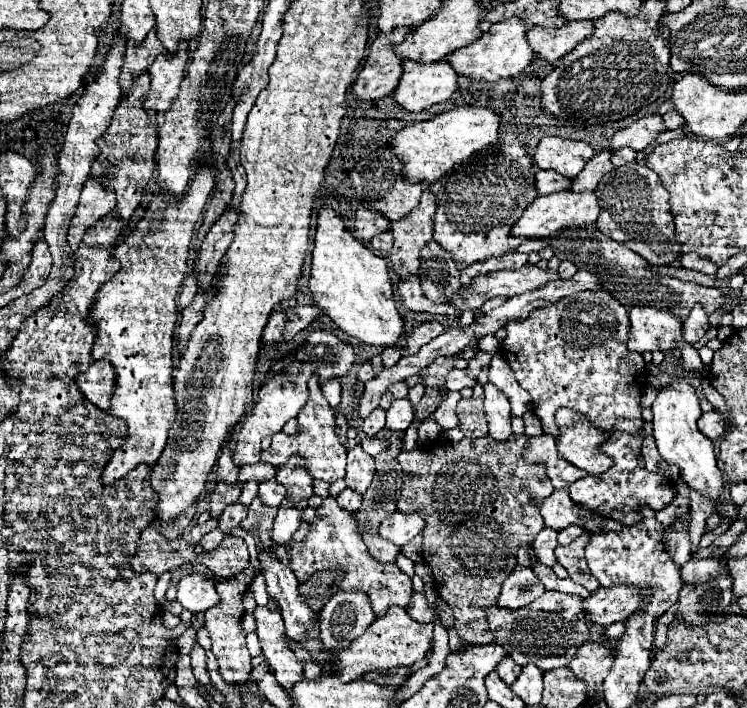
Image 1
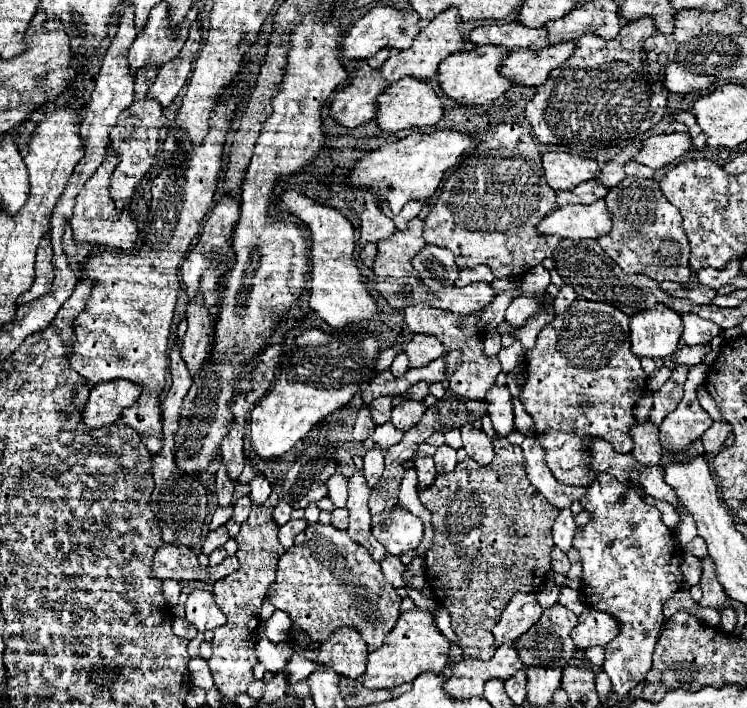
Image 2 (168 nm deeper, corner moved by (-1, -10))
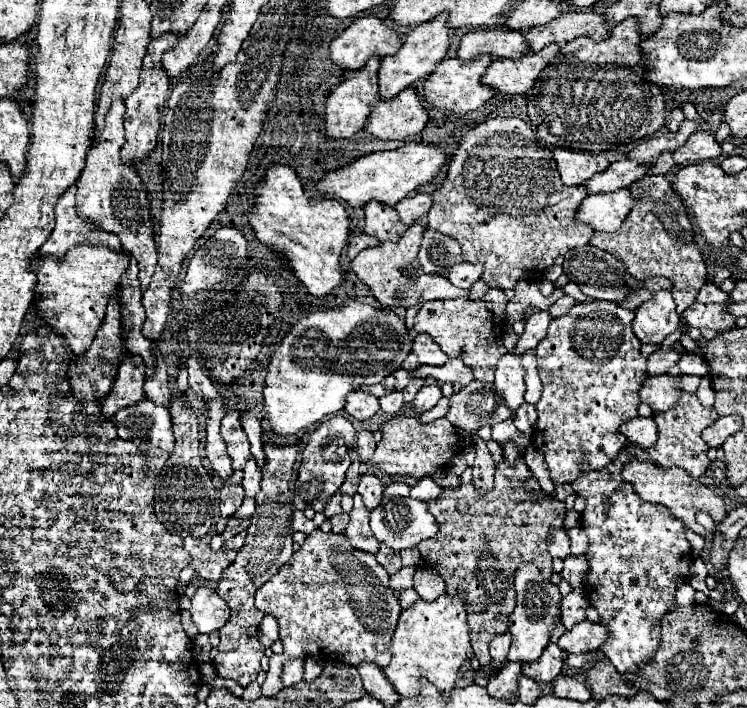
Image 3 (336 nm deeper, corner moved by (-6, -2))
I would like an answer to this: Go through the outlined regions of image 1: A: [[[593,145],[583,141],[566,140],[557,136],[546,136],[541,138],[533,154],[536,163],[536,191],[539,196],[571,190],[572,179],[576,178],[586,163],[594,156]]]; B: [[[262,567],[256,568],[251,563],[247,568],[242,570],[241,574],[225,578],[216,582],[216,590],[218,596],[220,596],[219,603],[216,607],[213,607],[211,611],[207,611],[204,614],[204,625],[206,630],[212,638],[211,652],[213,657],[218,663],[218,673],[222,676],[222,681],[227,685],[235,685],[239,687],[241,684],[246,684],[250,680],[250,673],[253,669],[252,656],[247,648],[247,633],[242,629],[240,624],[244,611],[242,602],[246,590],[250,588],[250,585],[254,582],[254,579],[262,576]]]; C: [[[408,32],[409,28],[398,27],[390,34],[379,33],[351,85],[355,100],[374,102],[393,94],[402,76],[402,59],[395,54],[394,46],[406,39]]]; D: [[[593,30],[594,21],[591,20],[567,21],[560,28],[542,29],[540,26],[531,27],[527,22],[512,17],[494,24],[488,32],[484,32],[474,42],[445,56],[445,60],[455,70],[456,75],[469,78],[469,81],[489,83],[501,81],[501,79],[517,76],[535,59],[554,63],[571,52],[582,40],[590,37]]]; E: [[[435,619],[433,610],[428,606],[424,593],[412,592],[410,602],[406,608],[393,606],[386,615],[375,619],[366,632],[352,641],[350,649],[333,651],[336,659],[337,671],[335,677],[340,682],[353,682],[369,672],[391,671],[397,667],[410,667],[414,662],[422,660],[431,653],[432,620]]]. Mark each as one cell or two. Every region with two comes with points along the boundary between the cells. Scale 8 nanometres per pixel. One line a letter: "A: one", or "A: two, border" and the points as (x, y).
A: two, border (537, 169), (552, 169), (571, 179)
B: one
C: one
D: two, border (530, 26), (525, 32), (525, 40), (535, 58)
E: two, border (405, 608), (413, 618), (431, 622)

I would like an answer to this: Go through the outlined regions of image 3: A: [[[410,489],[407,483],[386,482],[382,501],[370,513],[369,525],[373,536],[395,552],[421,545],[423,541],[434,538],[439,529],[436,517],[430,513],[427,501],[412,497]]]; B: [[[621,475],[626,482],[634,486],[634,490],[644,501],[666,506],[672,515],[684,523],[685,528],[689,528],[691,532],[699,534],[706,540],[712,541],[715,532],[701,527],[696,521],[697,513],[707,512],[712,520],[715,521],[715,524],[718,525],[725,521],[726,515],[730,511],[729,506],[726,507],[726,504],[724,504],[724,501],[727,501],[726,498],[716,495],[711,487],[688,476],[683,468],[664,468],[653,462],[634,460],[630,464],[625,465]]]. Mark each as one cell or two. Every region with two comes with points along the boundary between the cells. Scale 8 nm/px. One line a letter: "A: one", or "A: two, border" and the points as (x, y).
A: one
B: one

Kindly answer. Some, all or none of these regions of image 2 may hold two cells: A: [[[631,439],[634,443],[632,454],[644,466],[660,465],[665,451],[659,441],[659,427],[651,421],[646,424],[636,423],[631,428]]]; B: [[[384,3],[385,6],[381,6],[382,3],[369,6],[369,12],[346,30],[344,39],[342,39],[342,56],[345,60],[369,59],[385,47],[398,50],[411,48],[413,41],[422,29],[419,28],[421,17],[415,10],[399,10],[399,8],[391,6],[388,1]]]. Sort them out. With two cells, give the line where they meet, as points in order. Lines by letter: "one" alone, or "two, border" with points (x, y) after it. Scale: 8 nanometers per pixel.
A: one
B: one

